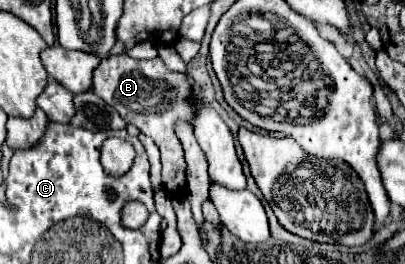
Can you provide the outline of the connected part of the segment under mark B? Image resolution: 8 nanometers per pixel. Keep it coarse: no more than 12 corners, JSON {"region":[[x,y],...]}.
{"region":[[101,60],[93,92],[161,150],[185,190],[175,120],[193,122],[187,76],[163,60]]}

